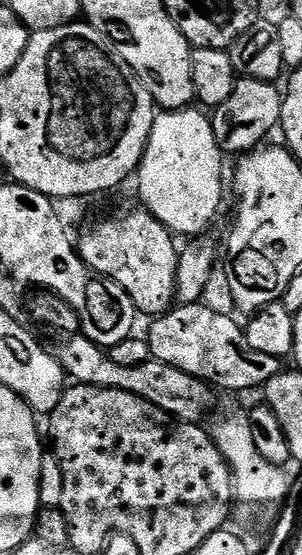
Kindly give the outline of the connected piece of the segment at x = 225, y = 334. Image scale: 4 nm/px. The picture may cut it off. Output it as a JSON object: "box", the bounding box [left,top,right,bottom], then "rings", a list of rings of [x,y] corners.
{"box":[147,302,283,392],"rings":[[[205,302],[182,304],[170,308],[164,316],[156,317],[147,333],[150,357],[204,380],[217,390],[226,388],[229,392],[245,392],[248,388],[264,389],[271,378],[283,371],[283,361],[271,358],[271,354],[251,350],[244,327],[207,305]]]}

